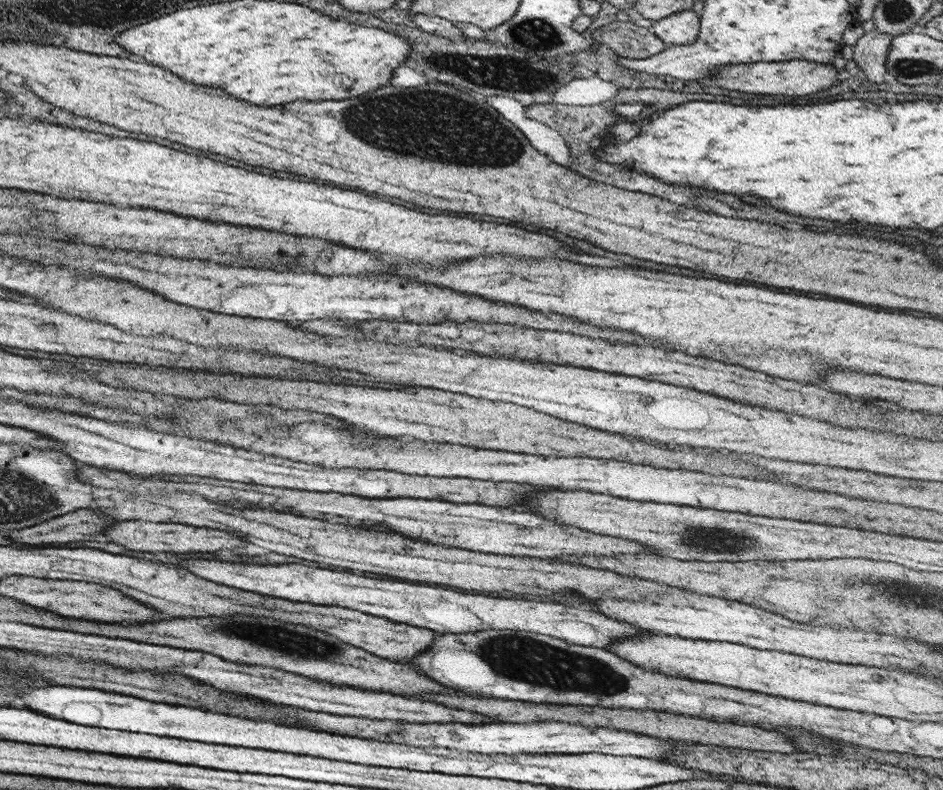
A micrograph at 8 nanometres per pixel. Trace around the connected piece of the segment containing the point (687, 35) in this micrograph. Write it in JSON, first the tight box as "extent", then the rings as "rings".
{"extent":[649,9,699,46],"rings":[[[690,9],[653,20],[649,30],[666,46],[685,45],[695,41],[699,25],[699,15]]]}

